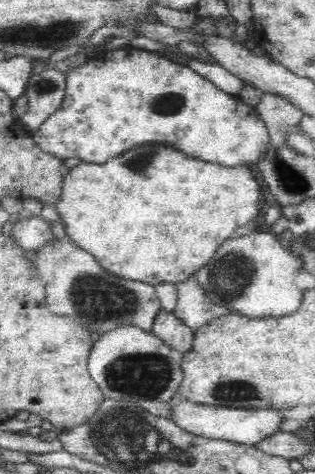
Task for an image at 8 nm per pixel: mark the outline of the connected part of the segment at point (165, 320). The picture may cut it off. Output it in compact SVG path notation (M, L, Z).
M162 310L156 317L151 332L170 345L170 348L184 354L192 347L195 330L188 327L174 313Z

